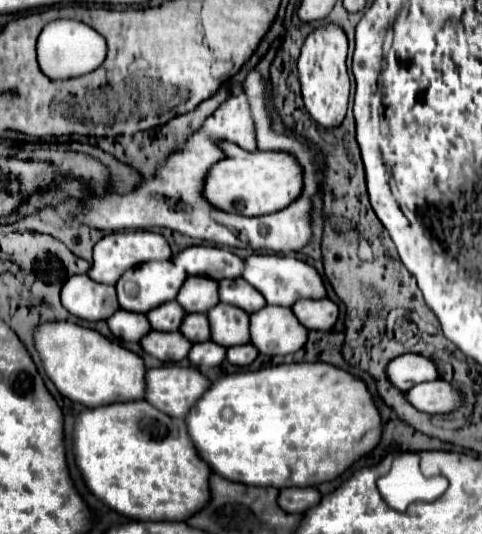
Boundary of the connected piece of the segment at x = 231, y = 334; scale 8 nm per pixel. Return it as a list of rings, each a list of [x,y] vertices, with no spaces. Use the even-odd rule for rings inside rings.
[[[216,304],[206,312],[208,322],[210,322],[210,334],[212,342],[220,346],[238,346],[238,344],[248,344],[250,334],[248,334],[248,314],[242,312],[236,306],[230,304]]]

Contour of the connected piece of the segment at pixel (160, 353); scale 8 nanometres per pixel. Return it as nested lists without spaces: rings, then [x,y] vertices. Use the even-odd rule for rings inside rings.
[[[150,330],[146,336],[142,336],[140,346],[146,354],[162,362],[180,362],[182,358],[186,358],[186,352],[192,348],[192,342],[188,342],[180,332]]]

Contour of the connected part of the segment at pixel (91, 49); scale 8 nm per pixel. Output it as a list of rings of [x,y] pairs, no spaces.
[[[54,20],[44,26],[38,36],[38,60],[42,62],[42,72],[50,78],[74,78],[92,72],[106,58],[106,42],[94,28],[78,20]]]

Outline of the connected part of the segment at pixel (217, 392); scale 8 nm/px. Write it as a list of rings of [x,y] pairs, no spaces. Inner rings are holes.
[[[302,362],[302,364],[280,364],[280,366],[268,366],[268,368],[260,368],[256,372],[238,372],[238,374],[228,374],[218,378],[216,382],[210,384],[210,388],[200,396],[200,400],[188,410],[186,414],[186,428],[188,428],[188,436],[198,452],[198,456],[208,464],[208,468],[226,478],[226,480],[234,480],[238,484],[248,484],[248,486],[274,486],[274,488],[288,488],[288,486],[316,486],[320,482],[326,480],[334,480],[336,476],[340,476],[350,464],[354,464],[360,456],[368,454],[380,440],[380,414],[372,404],[372,398],[364,386],[364,382],[360,382],[358,378],[350,376],[348,372],[334,368],[330,364],[324,362]],[[224,410],[230,410],[230,416],[224,416]]]

